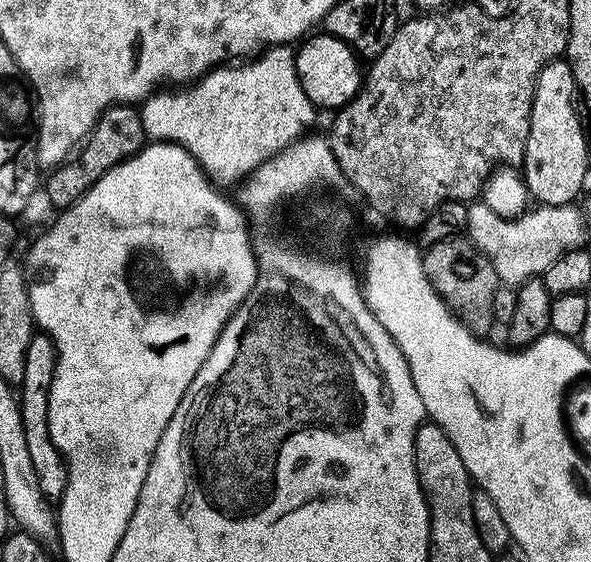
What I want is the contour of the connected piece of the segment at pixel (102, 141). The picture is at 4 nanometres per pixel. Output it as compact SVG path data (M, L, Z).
M115 111L109 114L100 130L96 132L96 136L87 142L83 152L56 177L47 182L49 203L56 208L57 214L72 212L104 182L105 177L117 172L125 163L139 160L149 152L149 149L150 146L144 134L144 122L135 112Z

